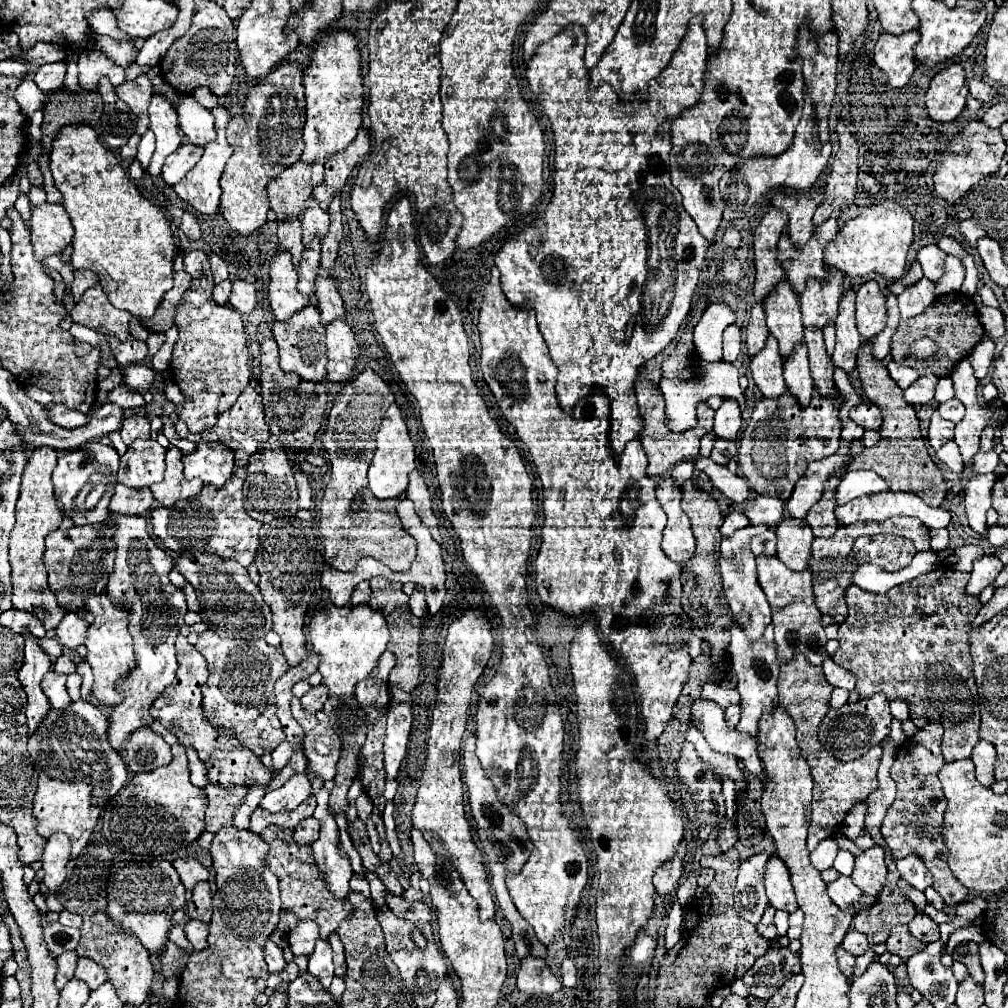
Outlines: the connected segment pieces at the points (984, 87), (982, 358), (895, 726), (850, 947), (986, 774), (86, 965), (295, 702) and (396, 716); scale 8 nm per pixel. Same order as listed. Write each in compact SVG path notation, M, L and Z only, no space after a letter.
M969 80L969 94L983 104L989 104L995 98L995 90L989 84L979 80Z
M981 340L981 342L973 348L969 360L971 360L971 364L973 364L975 368L981 368L981 376L979 376L979 378L985 378L985 376L989 374L989 366L991 366L991 362L993 362L993 356L995 356L995 344L993 344L991 340Z
M893 718L889 736L897 746L901 745L905 740L907 740L907 736L904 734L902 729L901 721Z
M849 928L849 930L847 930L841 946L843 946L847 952L851 952L853 956L859 956L859 954L863 954L863 952L869 948L867 938L865 938L861 932L855 932L855 928Z
M979 740L979 744L973 750L971 760L973 760L975 770L977 770L977 780L983 786L993 786L993 782L995 782L995 774L993 774L993 770L995 770L995 748L993 748L993 744Z
M79 958L77 970L75 970L75 978L87 982L89 990L95 990L97 986L101 986L101 984L107 980L107 974L105 974L105 970L103 970L99 964L95 964L93 960L89 960L89 958Z
M293 696L293 698L291 698L291 712L293 712L295 720L301 724L303 732L313 730L313 726L317 724L317 716L315 716L315 714L311 714L311 712L307 712L307 710L301 706L301 700L299 700L297 696Z
M411 700L403 704L391 704L389 714L387 714L387 736L383 744L383 760L385 760L385 770L387 778L395 778L399 764L407 752L409 744L409 734L411 734Z

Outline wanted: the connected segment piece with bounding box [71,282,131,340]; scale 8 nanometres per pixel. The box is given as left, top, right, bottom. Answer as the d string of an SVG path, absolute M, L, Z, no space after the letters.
M101 282L93 284L87 292L83 292L81 300L71 310L71 318L73 318L73 322L85 324L103 334L111 332L119 340L127 340L127 336L129 336L127 322L131 316L127 316L127 312L115 308L107 300L107 294L103 292Z

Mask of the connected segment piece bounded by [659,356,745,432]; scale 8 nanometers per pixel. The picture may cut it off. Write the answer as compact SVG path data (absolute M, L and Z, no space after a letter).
M691 356L691 362L695 364L695 376L691 376L691 380L683 380L681 376L675 376L675 380L663 376L659 382L659 388L665 396L667 402L667 418L669 418L669 428L673 432L683 432L689 430L697 424L697 402L707 400L709 396L731 396L737 398L741 408L745 410L745 394L739 386L739 370L735 364L727 364L725 360L719 362L707 362L701 356Z

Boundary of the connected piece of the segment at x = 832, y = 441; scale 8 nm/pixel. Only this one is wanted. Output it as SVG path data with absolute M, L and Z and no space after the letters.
M789 392L777 400L761 400L739 442L737 462L741 476L757 494L775 496L785 502L791 496L795 482L807 470L809 462L823 460L839 450L839 406L839 392L835 398L821 398L819 394L813 394L807 408L799 408Z

